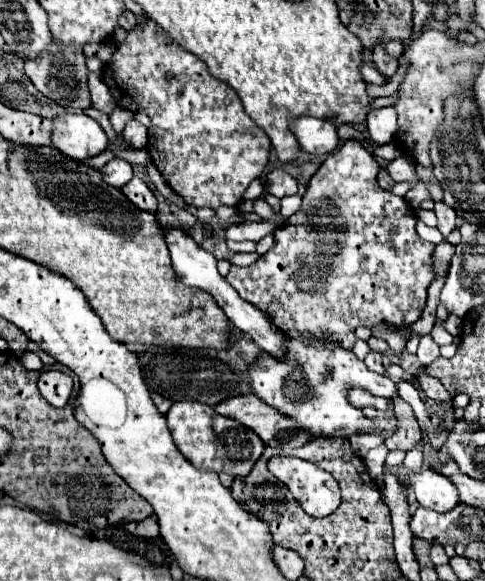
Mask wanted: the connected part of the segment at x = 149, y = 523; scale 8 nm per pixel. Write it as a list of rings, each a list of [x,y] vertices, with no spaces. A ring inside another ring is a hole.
[[[148,517],[142,523],[128,523],[126,529],[128,529],[128,533],[132,533],[136,537],[144,537],[144,539],[154,539],[160,533],[158,523],[156,523],[154,517]]]

